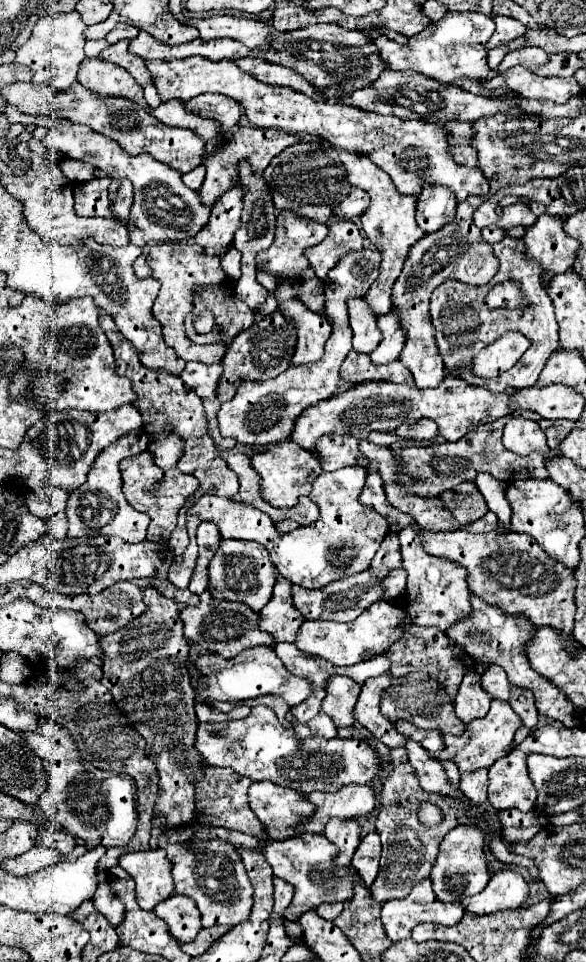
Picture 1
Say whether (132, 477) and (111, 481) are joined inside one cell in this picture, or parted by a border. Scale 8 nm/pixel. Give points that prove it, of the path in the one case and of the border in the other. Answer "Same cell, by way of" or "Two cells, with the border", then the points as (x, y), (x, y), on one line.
Two cells, with the border (146, 540), (150, 517), (146, 513), (135, 511), (129, 505), (122, 490), (123, 478), (120, 464), (126, 458), (148, 450)

